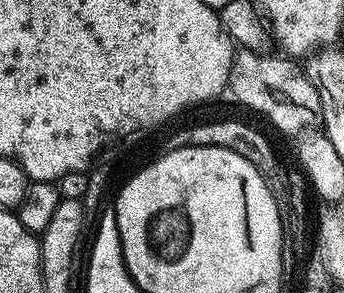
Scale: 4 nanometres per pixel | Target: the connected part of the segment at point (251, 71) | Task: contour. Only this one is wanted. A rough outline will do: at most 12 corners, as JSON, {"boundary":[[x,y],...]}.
{"boundary":[[235,52],[230,95],[284,135],[321,126],[318,89],[288,57]]}

